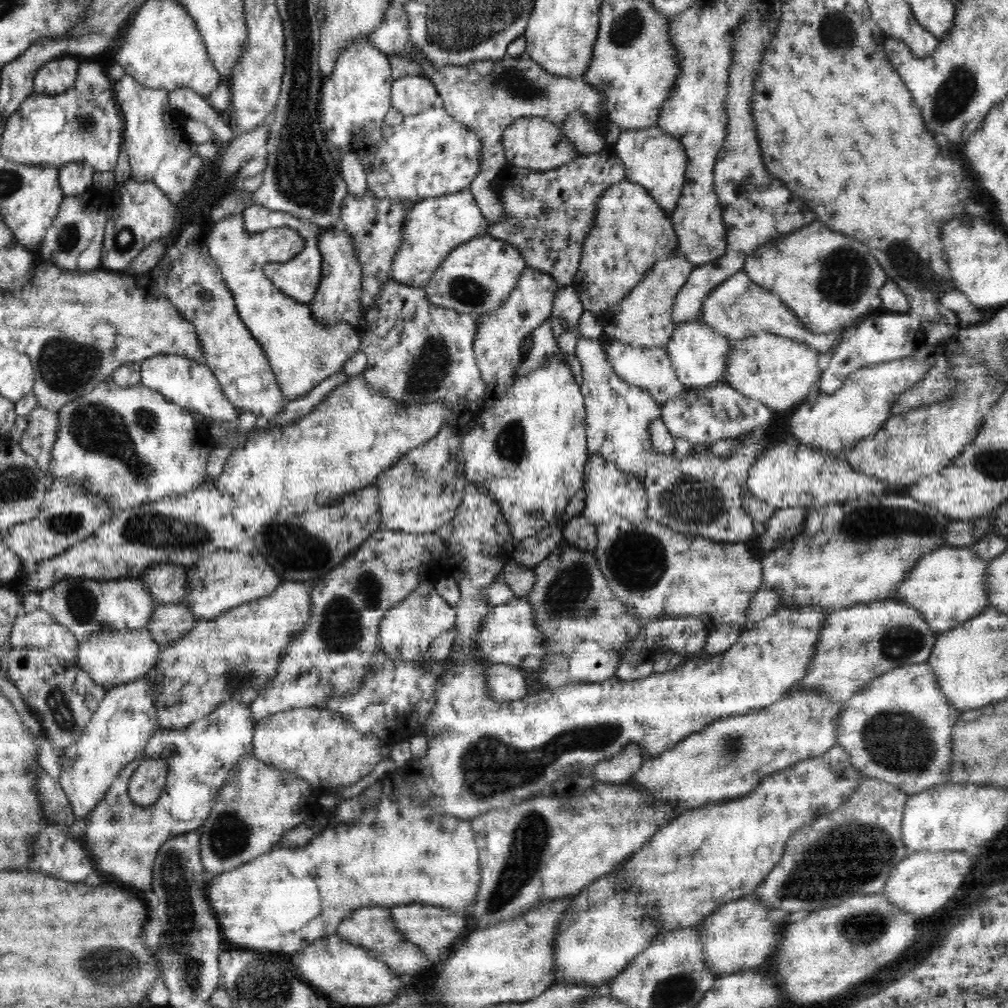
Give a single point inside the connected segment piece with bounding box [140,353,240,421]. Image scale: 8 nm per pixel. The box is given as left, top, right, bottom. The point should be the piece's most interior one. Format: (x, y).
(185, 383)

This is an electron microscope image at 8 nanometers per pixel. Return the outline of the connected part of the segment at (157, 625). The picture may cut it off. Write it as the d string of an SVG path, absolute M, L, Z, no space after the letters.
M158 604L146 629L162 649L167 649L184 638L197 622L198 618L186 604Z

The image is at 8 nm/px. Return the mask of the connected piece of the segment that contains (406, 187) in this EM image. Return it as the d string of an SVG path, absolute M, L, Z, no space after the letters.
M435 105L424 112L405 116L396 126L382 125L362 140L349 145L349 151L362 159L368 177L367 186L378 198L405 198L424 200L454 194L462 188L470 187L480 174L483 146L478 133L473 128L454 120L442 105Z

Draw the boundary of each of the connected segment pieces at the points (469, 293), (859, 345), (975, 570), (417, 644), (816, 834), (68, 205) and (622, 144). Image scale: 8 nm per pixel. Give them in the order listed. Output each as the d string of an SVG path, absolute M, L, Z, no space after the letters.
M490 234L473 238L455 248L442 261L441 267L425 288L428 301L476 318L486 316L506 304L526 267L520 251L507 240L494 238Z
M884 312L879 316L863 317L863 319L853 327L853 331L850 331L845 335L847 339L842 341L835 348L828 368L822 372L822 376L820 377L819 392L828 394L836 392L836 389L839 389L843 385L843 382L848 376L860 368L865 368L868 365L880 362L890 362L891 360L912 356L912 354L914 354L922 345L926 344L922 324L920 322L920 318L912 313L902 314Z
M942 546L916 563L898 588L898 598L917 608L934 632L956 628L990 606L989 562L978 556L973 547Z
M422 583L406 600L386 612L379 626L381 650L393 661L410 662L423 655L442 634L455 626L455 609L438 595L435 584Z
M864 777L858 792L844 803L838 811L826 813L794 833L786 845L786 852L773 871L764 879L754 895L781 914L821 908L840 904L847 897L872 895L883 892L894 864L902 862L907 846L902 842L902 819L909 796L898 787L877 778Z
M87 197L63 198L59 213L50 227L46 228L38 250L44 262L62 269L65 273L89 273L102 268L102 249L107 224L106 209L101 200Z
M658 125L622 131L616 144L611 146L625 168L625 178L641 184L654 197L654 200L670 213L678 204L686 179L687 154L680 140L664 132Z

